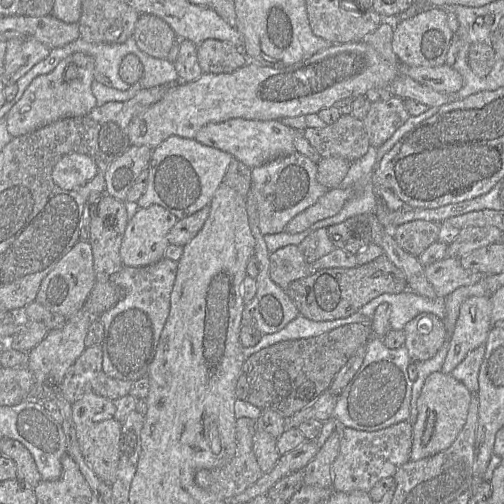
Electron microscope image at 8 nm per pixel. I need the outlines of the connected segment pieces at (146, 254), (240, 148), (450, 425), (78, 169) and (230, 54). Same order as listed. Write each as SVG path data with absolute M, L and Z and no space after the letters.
M160 205L140 208L128 221L120 256L124 266L145 267L165 257L167 235L179 220Z
M243 118L208 123L195 136L198 142L230 153L250 169L295 152L294 138L295 130L282 123L281 120L248 120Z
M430 374L417 400L417 420L413 425L411 461L433 456L449 448L463 428L471 403L471 392L451 374Z
M80 153L64 155L52 170L54 183L64 190L76 190L91 181L97 174L94 160Z
M207 39L197 46L197 59L203 73L230 73L249 61L243 51L230 42Z

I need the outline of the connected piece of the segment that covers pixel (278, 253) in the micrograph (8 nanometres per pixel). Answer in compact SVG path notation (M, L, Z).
M289 244L269 254L269 276L285 291L291 282L310 274L310 265L298 245Z

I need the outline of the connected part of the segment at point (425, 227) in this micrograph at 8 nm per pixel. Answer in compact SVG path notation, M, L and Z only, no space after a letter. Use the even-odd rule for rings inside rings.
M413 220L391 229L397 244L416 257L438 240L439 230L440 223L427 220Z

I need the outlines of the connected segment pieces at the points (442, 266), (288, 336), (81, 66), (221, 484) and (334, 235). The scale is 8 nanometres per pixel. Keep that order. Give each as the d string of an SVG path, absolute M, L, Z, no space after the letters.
M449 257L424 266L424 270L438 297L446 297L459 287L474 285L486 276L465 269L459 259Z
M359 311L348 317L329 321L313 321L299 314L283 329L275 333L263 334L256 345L243 348L243 354L246 360L246 358L251 356L252 354L275 343L286 340L314 337L324 332L351 323L364 323L371 325L371 320L365 317Z
M82 52L74 53L56 66L49 74L36 77L25 90L21 99L8 112L7 130L14 137L29 134L59 120L83 117L95 107L92 93L95 60Z
M248 417L236 419L235 455L223 465L197 471L195 483L225 501L253 485L264 474L253 450L255 431L256 421Z
M360 214L344 222L329 226L328 236L335 248L357 254L372 243L370 221L374 214Z

